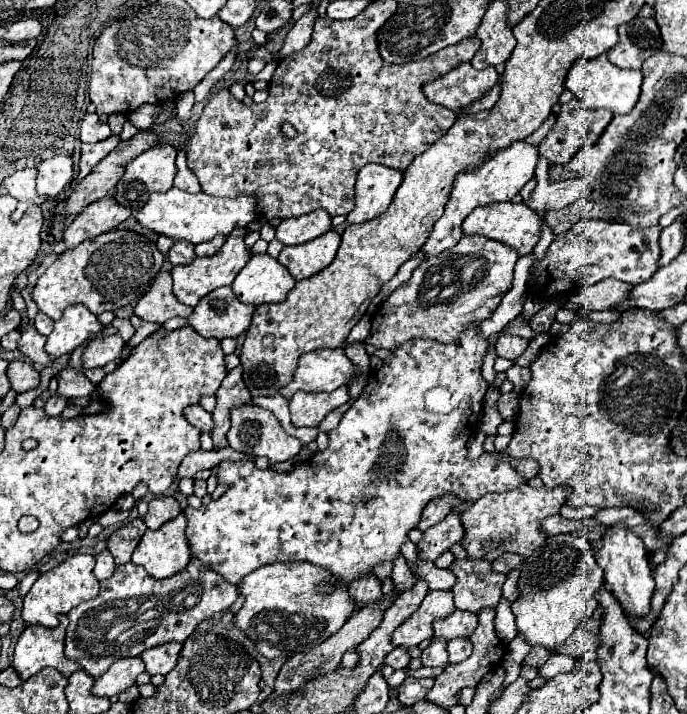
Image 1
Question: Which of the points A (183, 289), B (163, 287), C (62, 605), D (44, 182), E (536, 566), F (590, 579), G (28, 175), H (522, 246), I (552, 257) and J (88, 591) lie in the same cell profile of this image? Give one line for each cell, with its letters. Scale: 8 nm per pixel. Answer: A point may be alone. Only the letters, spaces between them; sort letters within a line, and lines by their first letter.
A
B
C J
D
E F
G
H
I

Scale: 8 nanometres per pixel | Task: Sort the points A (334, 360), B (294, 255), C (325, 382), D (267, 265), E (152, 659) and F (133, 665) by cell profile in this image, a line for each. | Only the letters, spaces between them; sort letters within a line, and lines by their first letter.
A C
B
D
E
F

